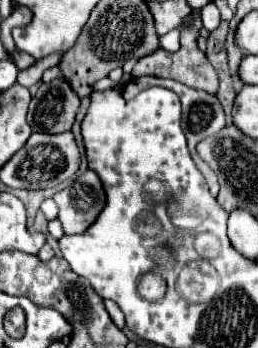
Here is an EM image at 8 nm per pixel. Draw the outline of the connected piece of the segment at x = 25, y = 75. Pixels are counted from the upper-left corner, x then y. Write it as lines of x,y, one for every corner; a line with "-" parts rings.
51,54
51,56
45,56
45,58
37,60
37,62
31,66
31,70
21,70
21,72
19,72
17,82
19,82
21,86
25,86
25,88
35,86
35,84
41,80
43,72
45,72
47,68
51,68
51,66
57,66
59,60
61,60
61,54

